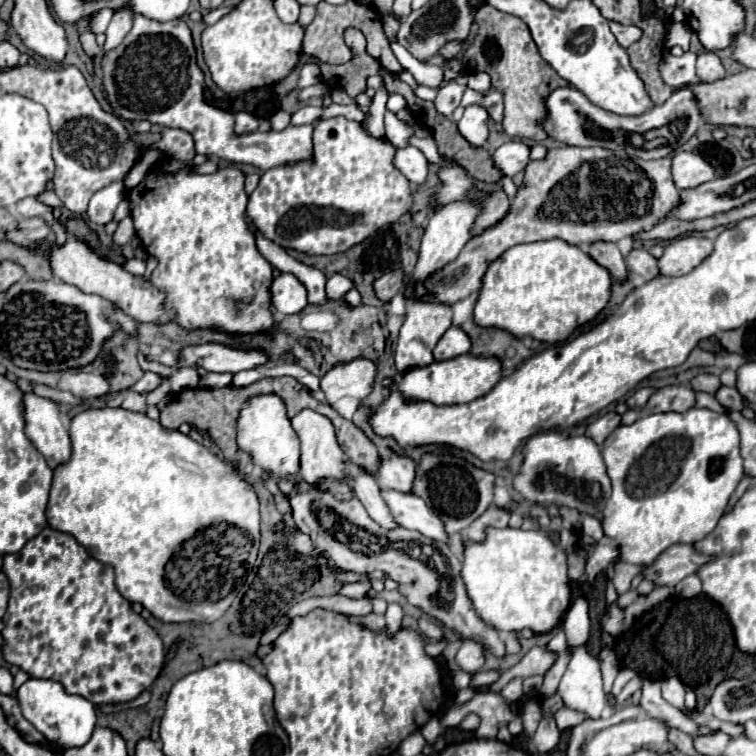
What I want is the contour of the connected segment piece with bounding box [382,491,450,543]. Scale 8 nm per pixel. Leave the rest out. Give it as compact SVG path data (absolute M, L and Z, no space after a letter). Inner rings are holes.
M384 491L382 497L400 527L414 529L430 539L448 543L450 537L446 533L446 523L442 523L442 519L438 519L438 515L434 515L434 511L422 503L422 499L402 491Z

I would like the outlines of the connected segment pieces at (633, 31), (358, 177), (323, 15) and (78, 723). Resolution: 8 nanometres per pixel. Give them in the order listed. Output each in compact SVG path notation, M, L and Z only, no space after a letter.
M614 21L610 23L610 31L614 33L614 37L618 39L618 43L622 47L630 47L642 35L642 31L638 27L634 27L634 25L620 25L620 23L614 23Z
M346 117L322 119L314 127L314 149L310 159L298 163L282 163L266 169L260 175L258 187L248 197L246 213L254 225L274 243L284 249L296 249L308 255L334 255L362 243L378 229L396 223L402 215L414 207L410 181L394 167L396 147L388 137L372 137L360 121L348 121Z
M320 1L316 5L316 17L314 21L306 27L306 35L304 35L304 45L302 45L302 51L306 55L312 55L316 57L318 61L324 61L324 63L346 63L352 53L350 49L346 47L344 43L344 29L348 27L356 27L364 33L366 37L366 51L378 59L382 63L382 67L386 67L388 71L392 73L400 73L400 63L398 59L394 57L390 45L388 45L388 39L382 31L382 15L378 13L376 7L370 7L370 5L362 5L362 3L356 3L356 1L348 1L344 5L330 5L326 1Z
M28 679L18 689L18 701L22 707L24 717L48 737L48 741L60 747L80 747L84 745L96 725L96 707L82 699L82 695L70 695L58 681L52 679Z

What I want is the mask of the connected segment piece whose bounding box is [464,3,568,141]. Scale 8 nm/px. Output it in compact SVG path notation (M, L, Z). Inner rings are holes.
M488 3L480 5L476 13L476 21L480 25L480 33L470 49L464 53L464 71L484 71L492 77L492 85L504 93L504 121L502 127L510 137L524 139L546 139L542 127L536 125L538 119L544 117L542 97L546 97L552 89L568 85L538 53L536 43L530 35L526 23L510 13L502 13Z

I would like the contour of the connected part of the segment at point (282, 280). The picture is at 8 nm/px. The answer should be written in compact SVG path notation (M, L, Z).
M282 273L274 277L270 285L272 305L280 313L300 313L306 307L306 289L304 285L290 273Z

